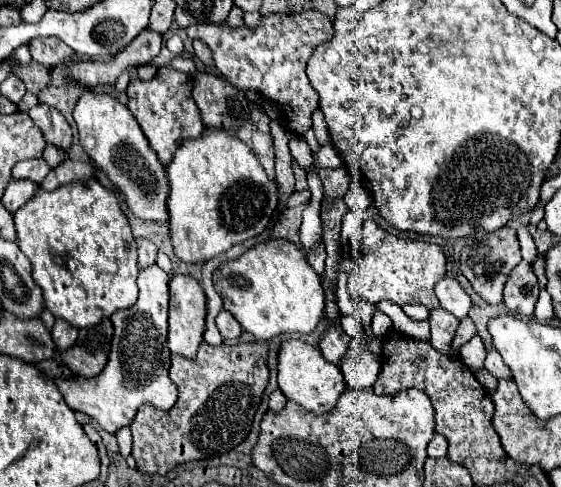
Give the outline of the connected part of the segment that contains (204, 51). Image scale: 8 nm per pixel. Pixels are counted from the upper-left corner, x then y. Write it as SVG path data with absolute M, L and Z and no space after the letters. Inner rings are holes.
M196 40L194 42L194 50L196 50L196 56L198 56L198 60L206 66L206 68L214 68L214 62L212 62L212 52L210 52L210 48L202 42L202 40Z

